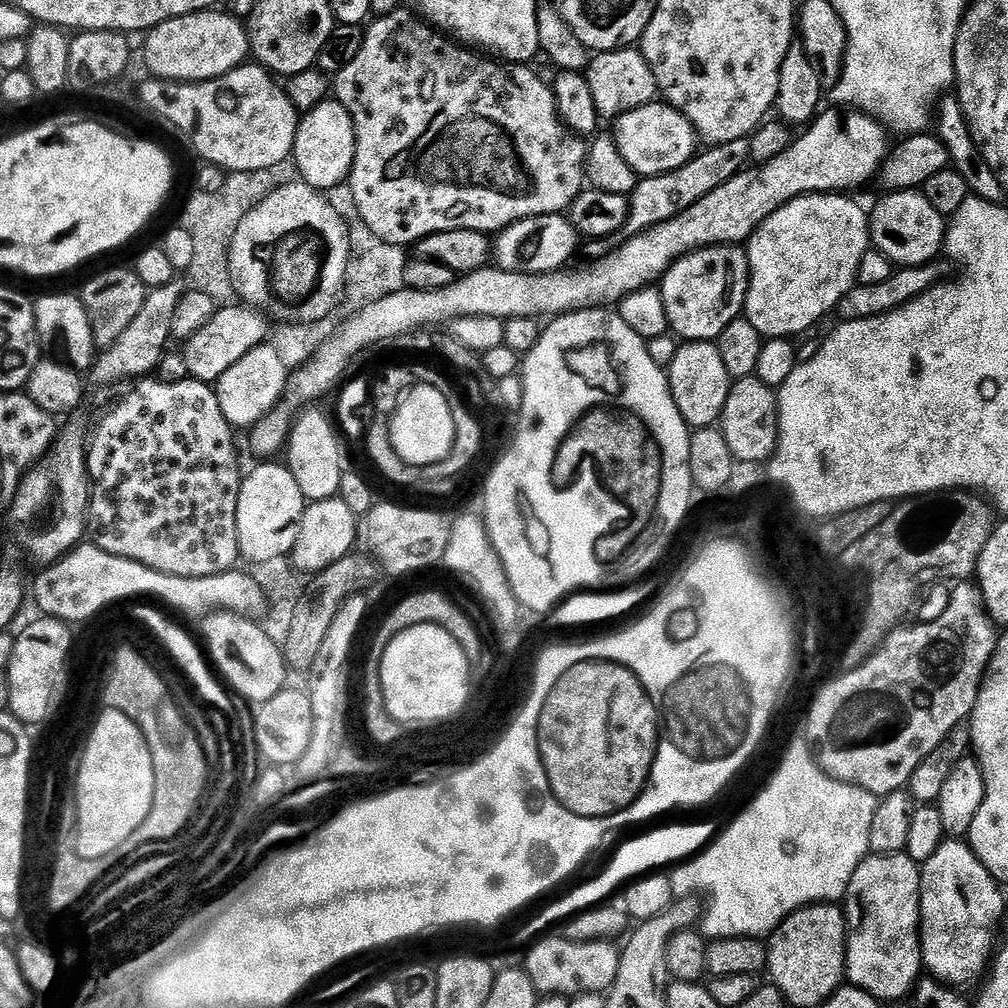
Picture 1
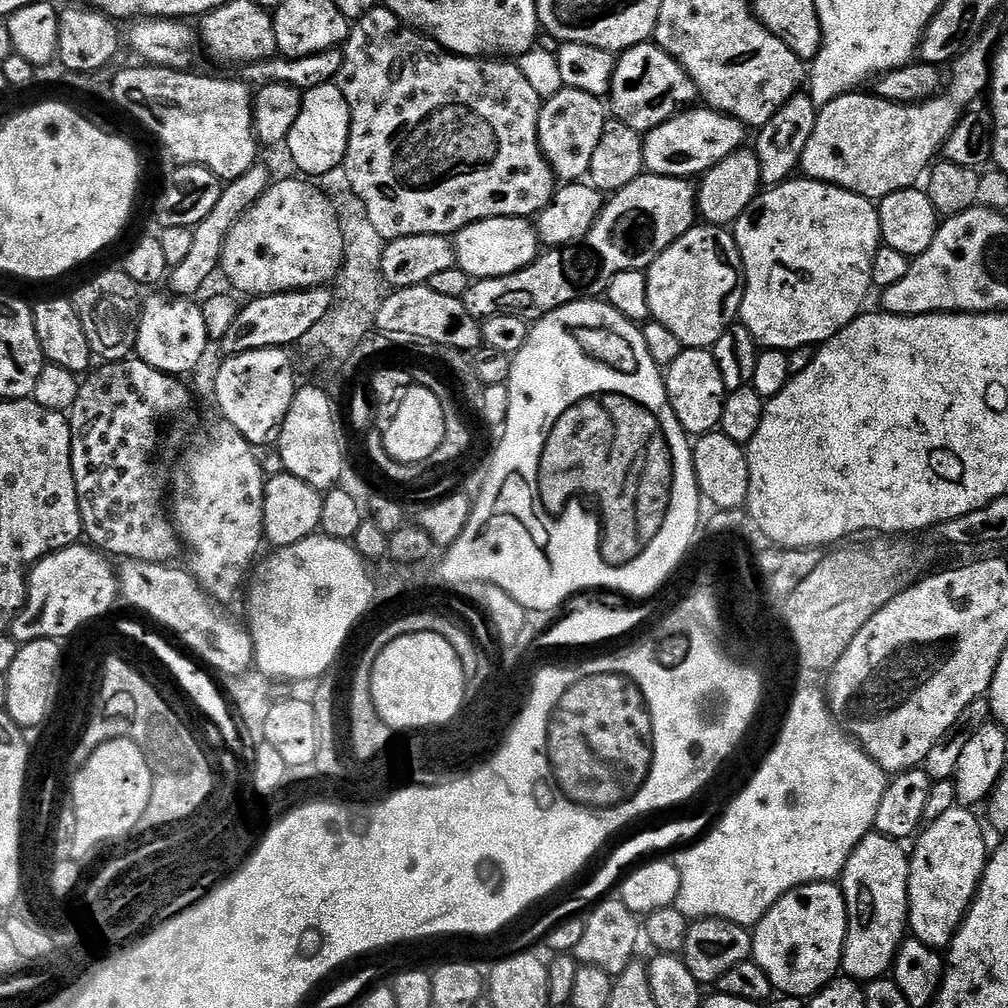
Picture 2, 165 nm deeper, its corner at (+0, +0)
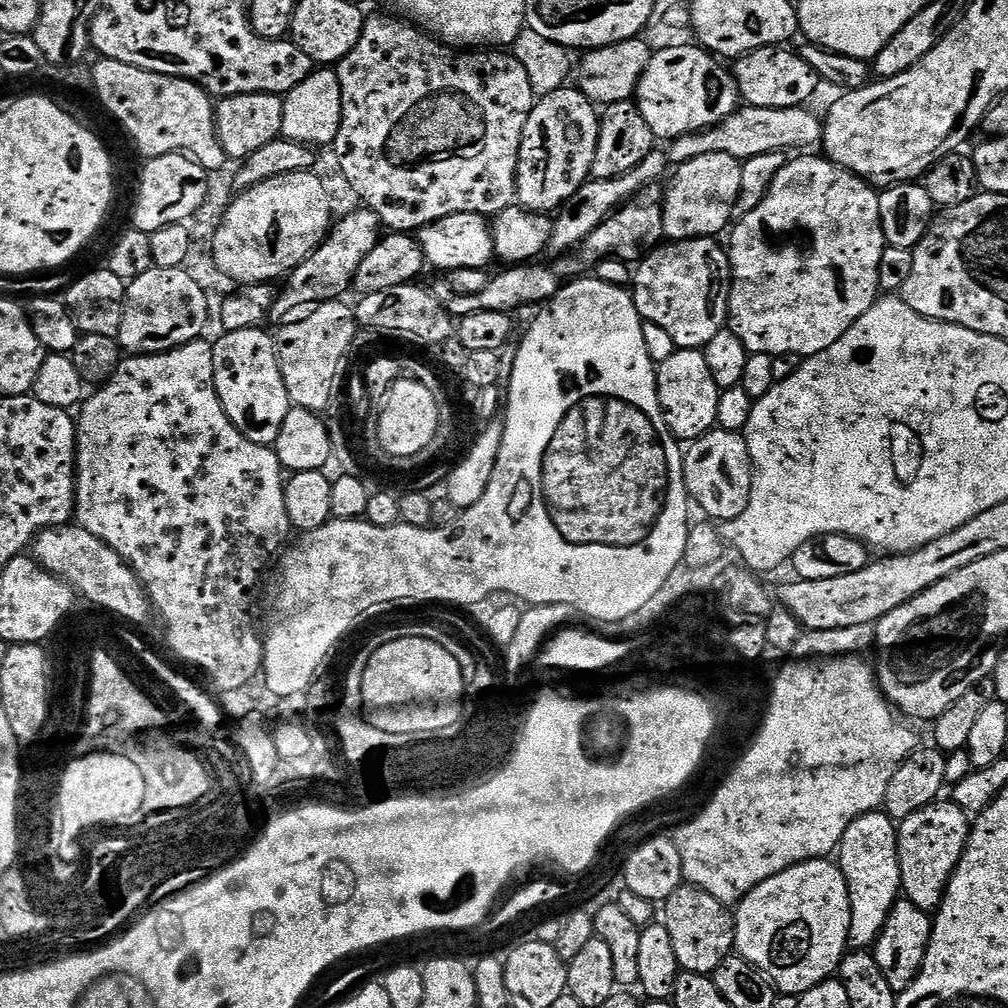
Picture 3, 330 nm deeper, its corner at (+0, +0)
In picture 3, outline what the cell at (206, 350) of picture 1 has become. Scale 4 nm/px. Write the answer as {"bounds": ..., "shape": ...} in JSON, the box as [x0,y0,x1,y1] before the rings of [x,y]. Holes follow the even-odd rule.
{"bounds":[272,206,382,317],"shape":[[[361,206],[349,216],[340,216],[333,223],[323,244],[300,263],[297,271],[291,273],[289,282],[277,297],[272,307],[272,316],[291,317],[295,308],[311,309],[313,306],[329,304],[331,300],[340,300],[356,282],[358,268],[366,259],[366,254],[382,238],[382,221],[379,214],[367,206]]]}

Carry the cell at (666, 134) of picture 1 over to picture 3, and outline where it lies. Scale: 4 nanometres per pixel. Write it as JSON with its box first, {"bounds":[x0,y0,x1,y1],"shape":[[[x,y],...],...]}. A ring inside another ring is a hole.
{"bounds":[670,106,825,165],"shape":[[[751,106],[741,107],[735,115],[730,118],[724,120],[718,126],[714,126],[713,128],[708,128],[704,132],[695,132],[694,134],[690,134],[689,136],[679,136],[678,139],[671,141],[670,144],[670,156],[673,161],[677,165],[685,164],[686,162],[690,162],[694,158],[702,158],[706,154],[730,154],[734,157],[735,160],[739,160],[741,162],[745,162],[750,159],[754,159],[754,157],[758,155],[770,154],[771,152],[783,152],[785,150],[791,150],[790,148],[804,148],[800,150],[808,150],[811,144],[819,145],[821,141],[824,139],[824,127],[825,125],[822,123],[821,117],[820,120],[815,116],[814,113],[811,112],[811,107],[801,106],[798,108],[753,108]]]}

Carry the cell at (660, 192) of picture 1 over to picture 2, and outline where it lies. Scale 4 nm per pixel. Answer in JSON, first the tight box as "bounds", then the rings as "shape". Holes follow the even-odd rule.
{"bounds":[463,174,697,322],"shape":[[[641,174],[634,178],[634,182],[630,182],[630,186],[622,186],[622,190],[611,193],[594,226],[590,226],[590,234],[584,236],[582,243],[541,251],[533,264],[514,274],[472,280],[463,298],[466,310],[479,322],[494,314],[514,314],[523,320],[535,322],[576,300],[603,297],[614,274],[622,274],[622,270],[644,272],[656,261],[658,254],[662,254],[662,250],[682,238],[682,234],[697,227],[696,189],[697,185],[683,176]]]}

